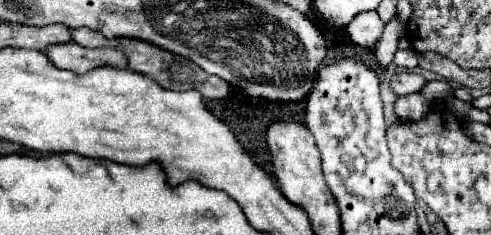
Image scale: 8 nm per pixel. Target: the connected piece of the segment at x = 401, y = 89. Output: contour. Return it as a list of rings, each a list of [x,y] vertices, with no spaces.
[[[395,72],[395,76],[391,78],[391,90],[395,94],[413,94],[413,92],[419,92],[423,88],[427,80],[419,74],[413,74],[413,72]]]

